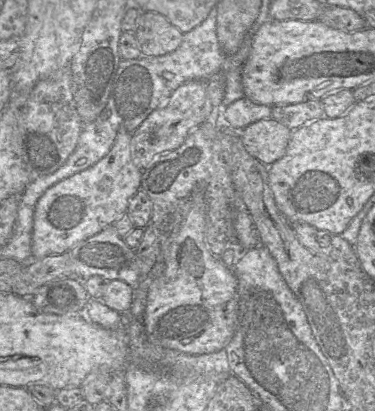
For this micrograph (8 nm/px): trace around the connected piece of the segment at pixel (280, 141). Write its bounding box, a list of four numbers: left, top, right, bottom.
[239,117,292,166]

